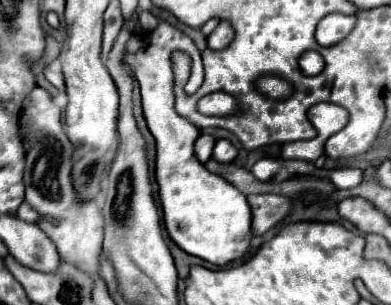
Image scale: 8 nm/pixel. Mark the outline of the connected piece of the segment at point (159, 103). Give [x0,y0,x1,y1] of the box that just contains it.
[128,19,250,265]

